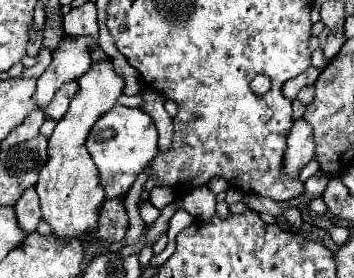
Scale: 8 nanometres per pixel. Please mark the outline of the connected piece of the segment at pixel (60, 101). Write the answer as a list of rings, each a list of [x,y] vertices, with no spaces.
[[[75,81],[73,83],[67,83],[65,87],[61,87],[61,91],[57,91],[57,95],[53,97],[53,103],[49,103],[49,107],[45,109],[45,113],[51,119],[55,119],[55,121],[57,119],[63,119],[63,115],[69,109],[69,103],[71,103],[73,95],[77,95],[77,91],[79,91],[79,87],[77,87]]]

